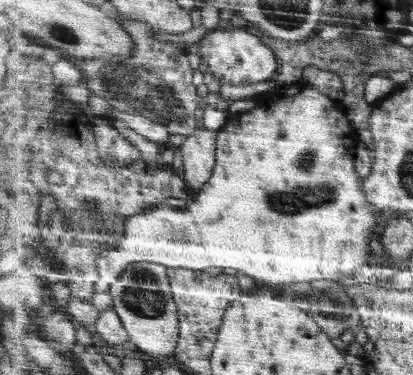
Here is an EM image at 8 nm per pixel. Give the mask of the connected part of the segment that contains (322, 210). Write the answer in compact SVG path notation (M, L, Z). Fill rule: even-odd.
M313 85L301 89L301 92L295 97L277 97L275 101L271 101L265 107L251 110L251 113L243 113L243 117L239 121L229 122L218 133L218 163L214 174L207 185L199 191L199 198L195 203L190 203L186 210L173 208L167 205L159 205L150 211L146 211L141 215L130 217L127 223L127 235L125 239L118 245L115 251L105 251L103 257L99 259L99 271L101 271L101 281L97 291L109 292L111 283L117 283L127 268L138 262L154 262L165 265L168 269L185 268L192 270L204 270L209 268L233 268L254 278L258 283L268 284L270 287L283 286L293 284L296 288L304 288L315 279L343 281L348 279L359 269L369 266L369 255L375 254L371 252L371 237L376 235L379 241L383 241L385 231L387 231L388 221L383 209L379 209L372 201L368 200L366 191L364 190L365 179L357 173L355 167L355 155L353 153L341 153L341 139L337 139L337 135L333 133L335 127L333 123L339 119L337 111L337 103L333 101L330 95L322 92Z

